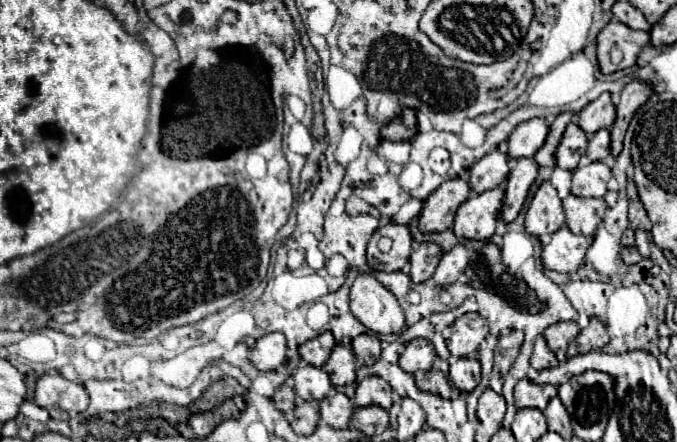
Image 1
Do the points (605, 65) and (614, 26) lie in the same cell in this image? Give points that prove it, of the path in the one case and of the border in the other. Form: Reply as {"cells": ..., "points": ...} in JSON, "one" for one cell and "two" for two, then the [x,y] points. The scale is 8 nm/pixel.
{"cells":"one","points":[[603,57]]}

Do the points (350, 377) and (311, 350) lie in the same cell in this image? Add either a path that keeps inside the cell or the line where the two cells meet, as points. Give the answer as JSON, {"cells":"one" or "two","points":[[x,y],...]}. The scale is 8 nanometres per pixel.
{"cells":"two","points":[[322,368],[324,363],[330,358],[332,349],[337,344]]}

